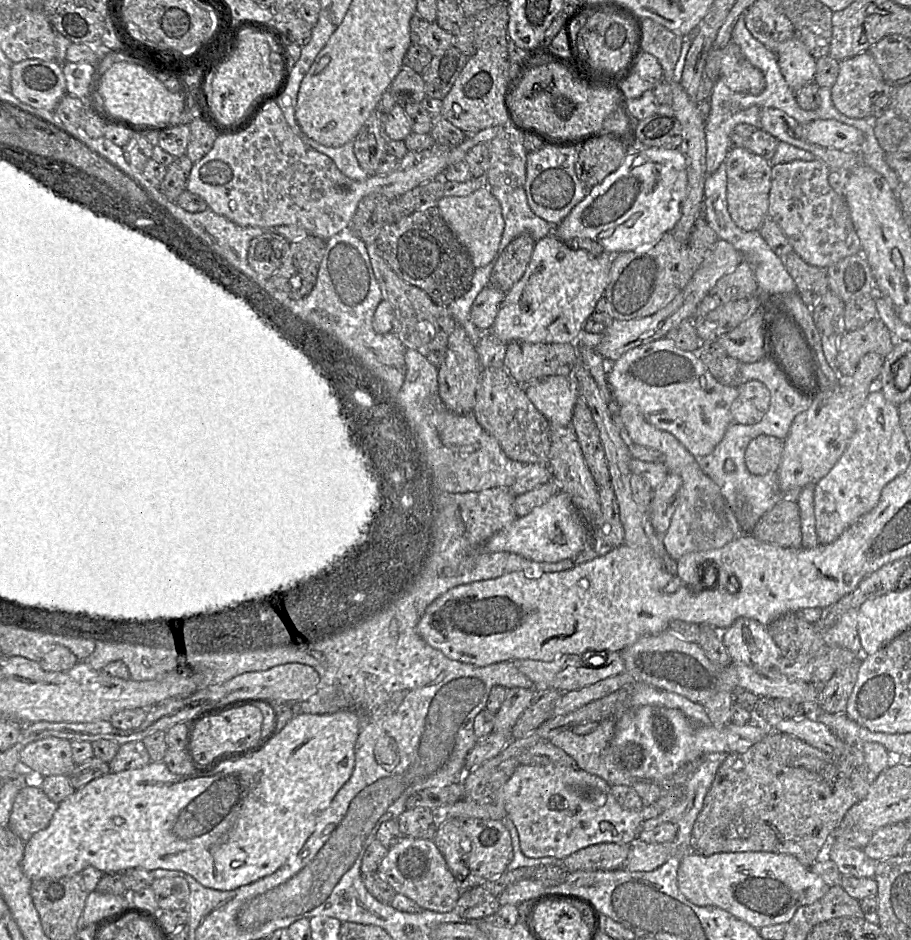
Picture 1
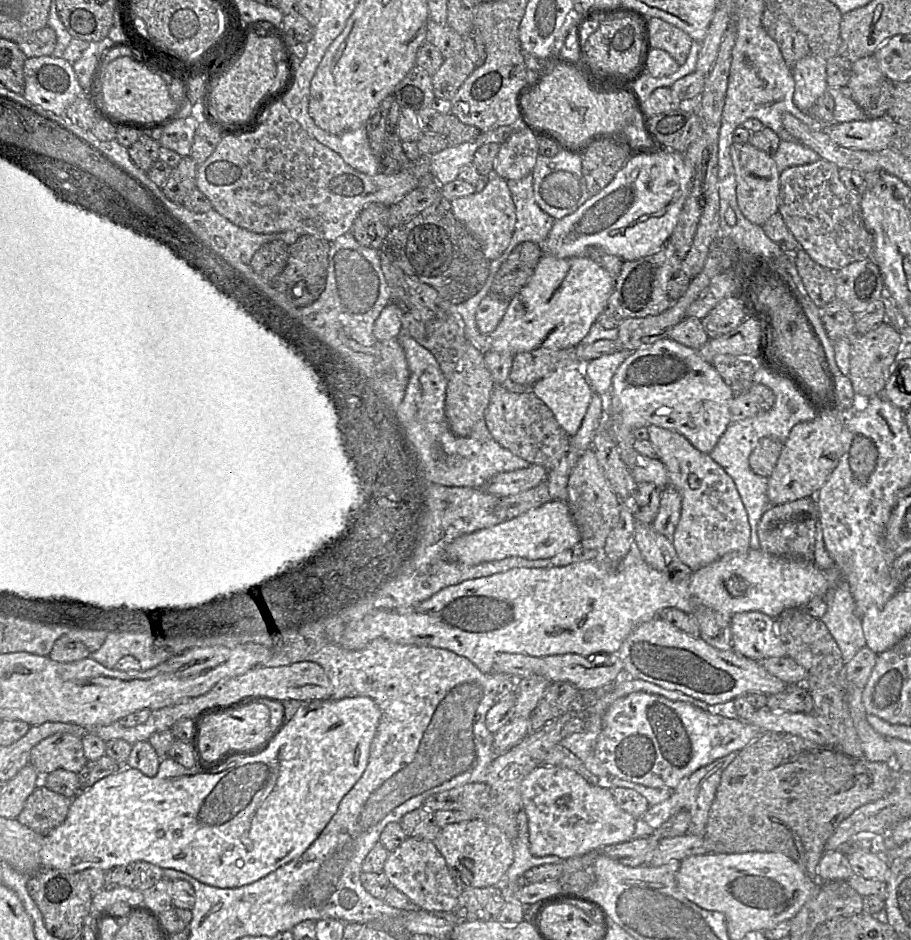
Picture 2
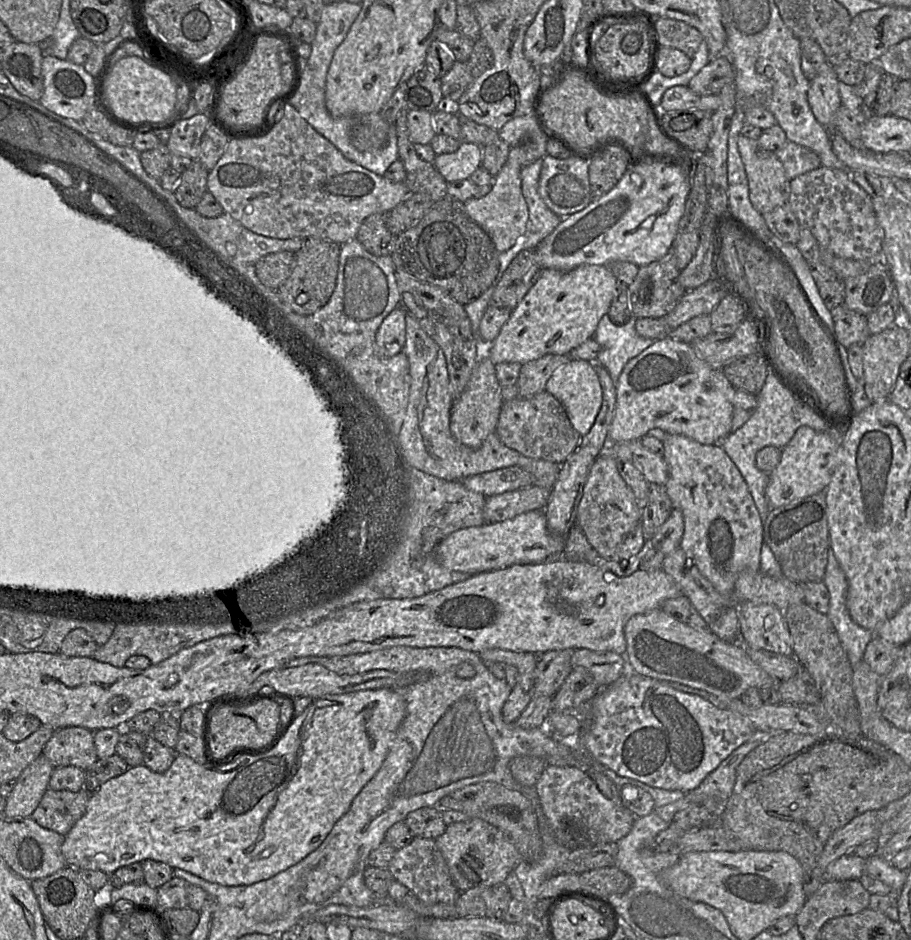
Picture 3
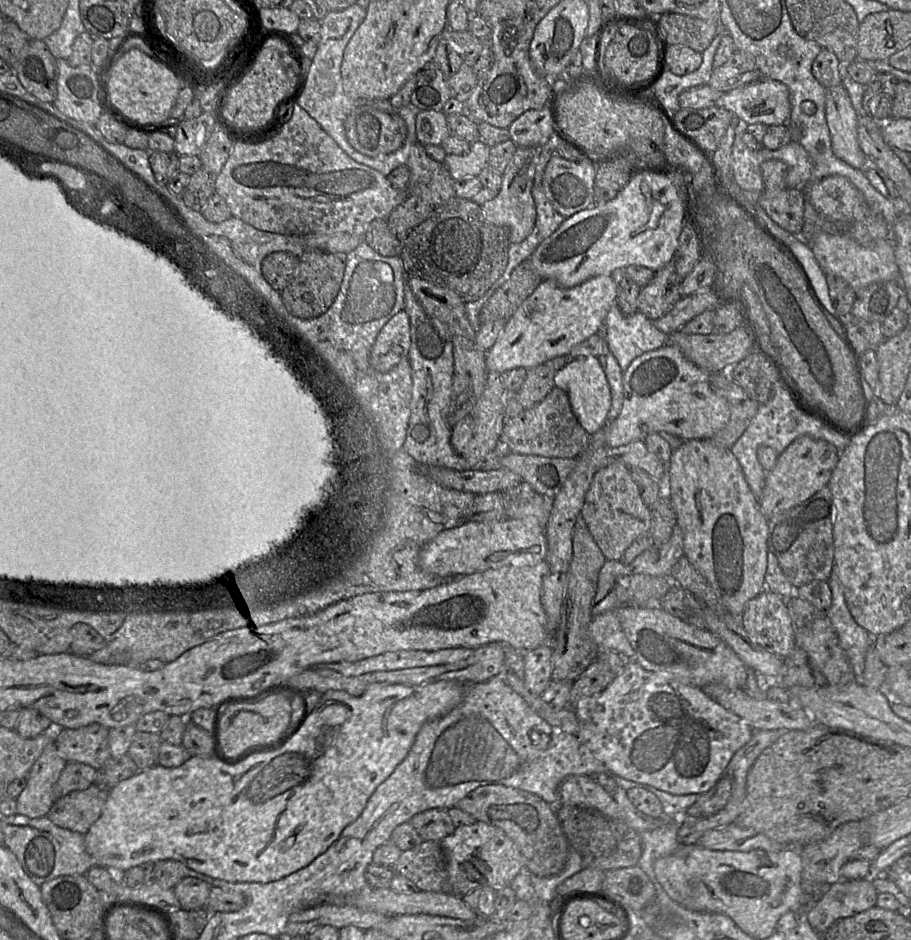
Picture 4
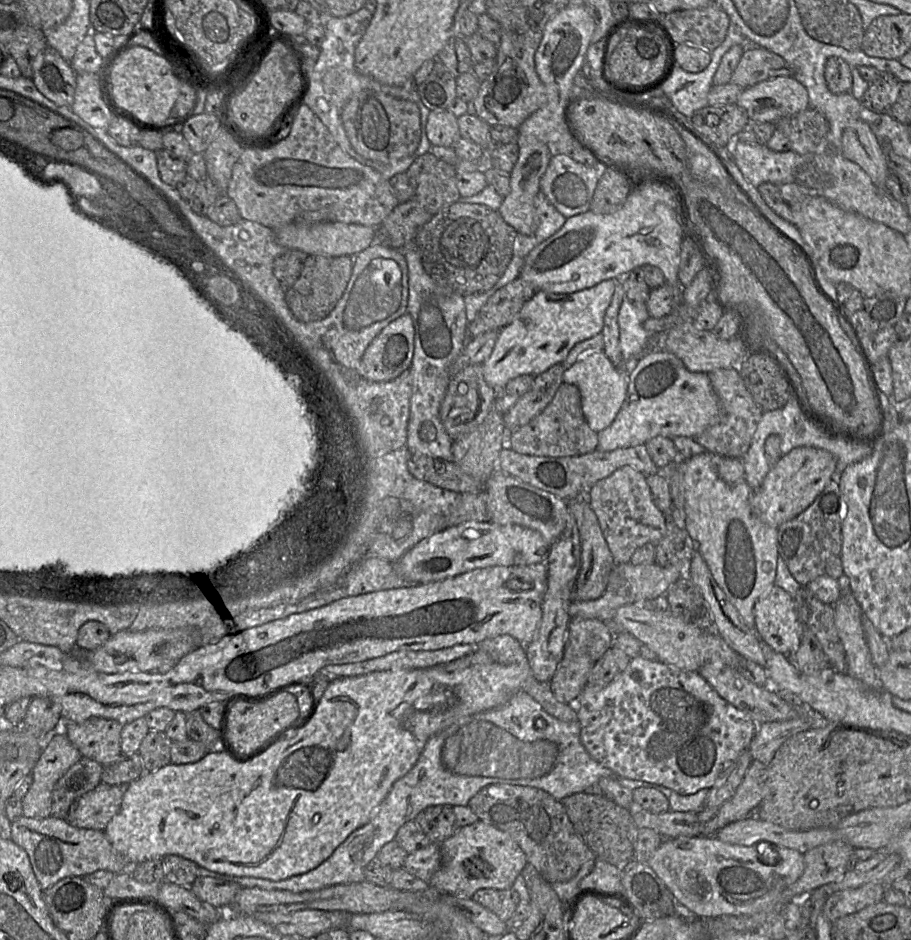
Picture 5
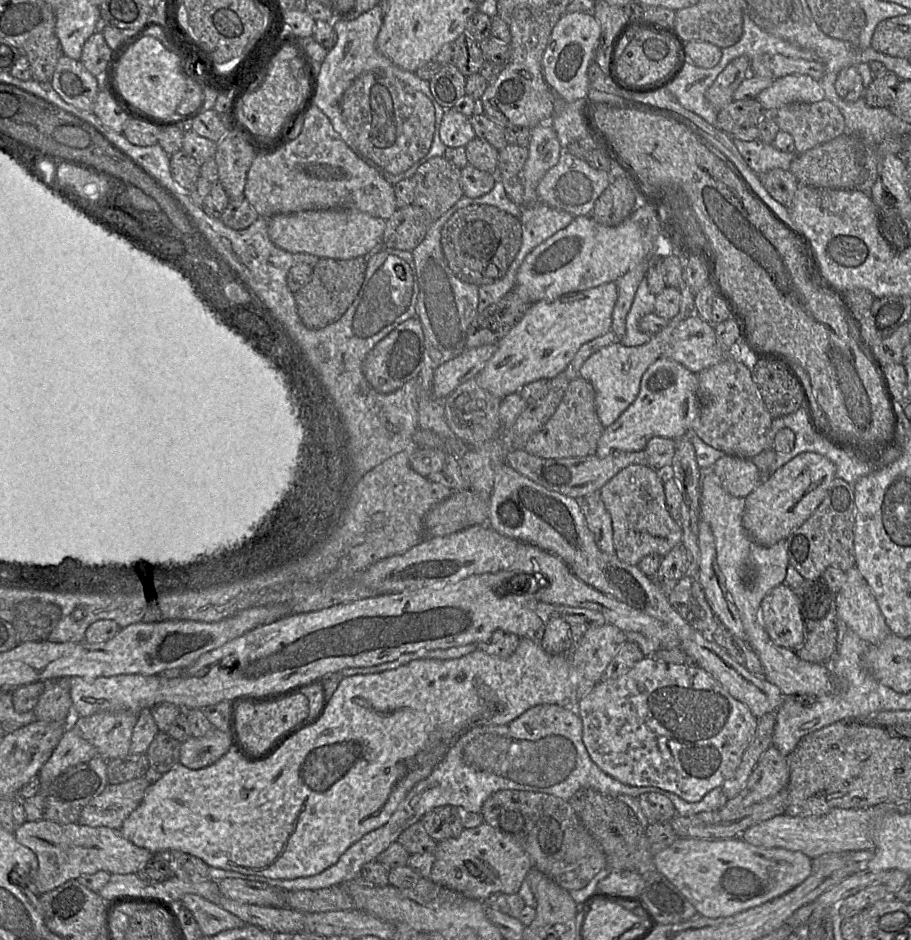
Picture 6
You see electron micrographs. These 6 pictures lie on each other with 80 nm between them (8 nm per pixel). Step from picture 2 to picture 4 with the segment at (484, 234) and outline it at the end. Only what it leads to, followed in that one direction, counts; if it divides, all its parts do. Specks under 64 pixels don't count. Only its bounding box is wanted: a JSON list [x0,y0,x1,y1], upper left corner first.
[480,148,538,244]

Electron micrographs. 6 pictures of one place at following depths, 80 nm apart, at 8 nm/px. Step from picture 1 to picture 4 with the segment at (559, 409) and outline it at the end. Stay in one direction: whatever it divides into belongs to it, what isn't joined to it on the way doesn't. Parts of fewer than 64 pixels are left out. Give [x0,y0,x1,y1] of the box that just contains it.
[554,355,611,434]

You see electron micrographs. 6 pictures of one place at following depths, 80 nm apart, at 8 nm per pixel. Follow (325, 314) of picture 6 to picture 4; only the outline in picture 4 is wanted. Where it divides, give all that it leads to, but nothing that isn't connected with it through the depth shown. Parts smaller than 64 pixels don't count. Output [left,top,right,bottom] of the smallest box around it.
[280,249,347,319]

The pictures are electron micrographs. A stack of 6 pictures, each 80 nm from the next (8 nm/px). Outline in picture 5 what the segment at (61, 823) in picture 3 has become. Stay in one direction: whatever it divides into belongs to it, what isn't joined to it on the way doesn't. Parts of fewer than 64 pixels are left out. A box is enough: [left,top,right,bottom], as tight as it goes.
[65,783,126,830]

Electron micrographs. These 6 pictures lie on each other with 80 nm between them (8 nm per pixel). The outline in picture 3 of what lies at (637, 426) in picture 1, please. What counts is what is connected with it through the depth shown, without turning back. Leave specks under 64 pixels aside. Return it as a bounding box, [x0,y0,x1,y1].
[662,433,763,605]

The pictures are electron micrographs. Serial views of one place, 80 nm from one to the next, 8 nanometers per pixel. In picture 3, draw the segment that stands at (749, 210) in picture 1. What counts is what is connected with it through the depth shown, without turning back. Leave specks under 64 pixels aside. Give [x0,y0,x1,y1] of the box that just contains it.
[738,136,789,215]

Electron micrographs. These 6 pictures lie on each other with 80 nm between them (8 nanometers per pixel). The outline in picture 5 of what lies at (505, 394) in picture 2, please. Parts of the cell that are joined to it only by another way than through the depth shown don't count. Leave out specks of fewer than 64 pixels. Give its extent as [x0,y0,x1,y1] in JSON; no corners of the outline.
[507,383,598,457]

